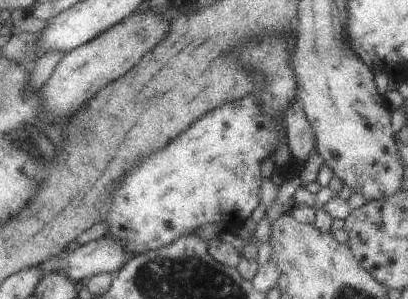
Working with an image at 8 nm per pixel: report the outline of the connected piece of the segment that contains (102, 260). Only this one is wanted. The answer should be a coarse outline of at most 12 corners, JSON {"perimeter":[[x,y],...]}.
{"perimeter":[[101,236],[43,261],[41,274],[75,282],[114,275],[132,257],[119,239]]}

